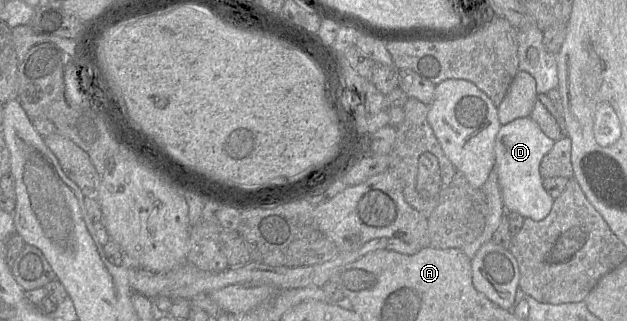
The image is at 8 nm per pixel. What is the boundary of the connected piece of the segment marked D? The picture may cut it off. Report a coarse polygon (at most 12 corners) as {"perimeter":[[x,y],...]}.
{"perimeter":[[530,117],[494,144],[506,212],[534,221],[554,199],[540,163],[555,141]]}

